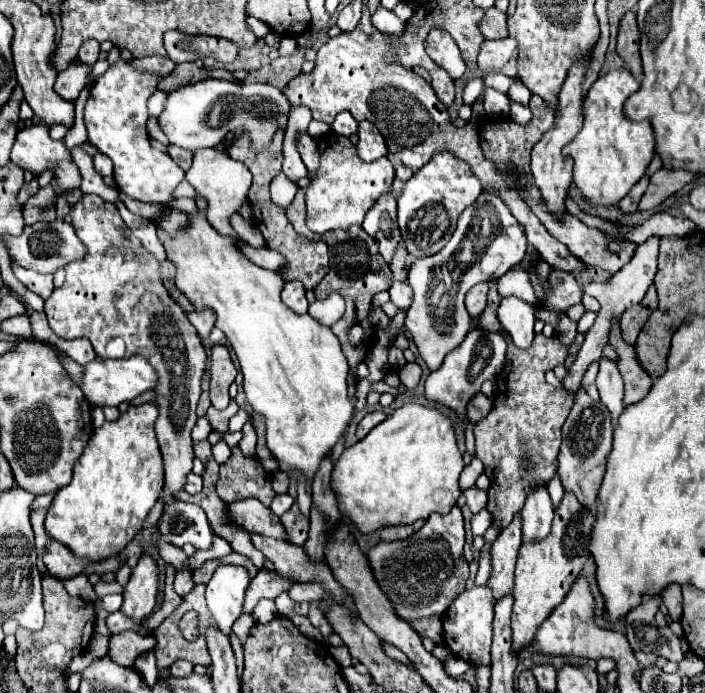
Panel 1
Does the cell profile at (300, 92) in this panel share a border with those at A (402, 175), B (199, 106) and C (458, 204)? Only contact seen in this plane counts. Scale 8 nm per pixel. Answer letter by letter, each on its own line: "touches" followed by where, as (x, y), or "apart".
A: touches (405, 165)
B: touches (287, 98)
C: touches (458, 158)

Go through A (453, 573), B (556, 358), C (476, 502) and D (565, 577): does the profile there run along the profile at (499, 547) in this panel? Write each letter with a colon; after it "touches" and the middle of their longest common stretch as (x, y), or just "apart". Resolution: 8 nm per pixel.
A: apart
B: touches (512, 519)
C: apart
D: touches (515, 566)

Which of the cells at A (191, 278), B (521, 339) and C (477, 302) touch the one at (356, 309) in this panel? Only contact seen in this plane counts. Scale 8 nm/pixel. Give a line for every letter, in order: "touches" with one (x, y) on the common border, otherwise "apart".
A: touches (342, 350)
B: apart
C: apart

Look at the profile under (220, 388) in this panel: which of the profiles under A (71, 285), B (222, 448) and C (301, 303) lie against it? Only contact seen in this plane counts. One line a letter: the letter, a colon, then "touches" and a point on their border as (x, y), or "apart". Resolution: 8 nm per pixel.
A: touches (208, 360)
B: apart
C: apart

